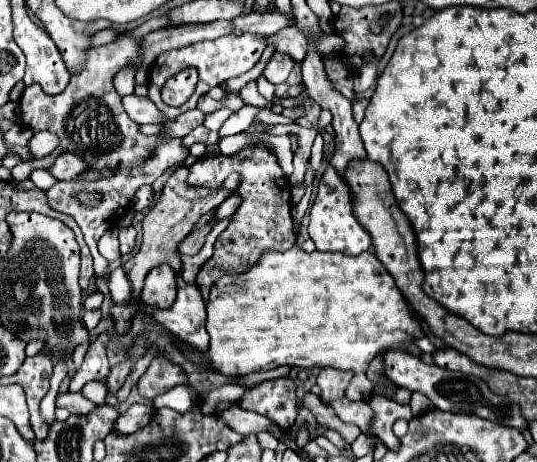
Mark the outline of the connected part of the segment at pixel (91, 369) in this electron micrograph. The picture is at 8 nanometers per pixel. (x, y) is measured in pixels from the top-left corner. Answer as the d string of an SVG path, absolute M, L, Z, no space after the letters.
M108 333L100 335L88 349L84 363L80 365L80 369L74 373L72 383L70 383L70 391L80 393L82 387L90 381L106 381L108 373L110 373L110 365L106 359L106 343L108 343Z

